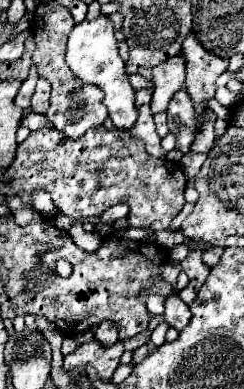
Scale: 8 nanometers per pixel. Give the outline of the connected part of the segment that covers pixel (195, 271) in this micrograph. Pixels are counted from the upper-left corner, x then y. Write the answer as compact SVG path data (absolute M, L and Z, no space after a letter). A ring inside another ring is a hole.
M191 251L183 261L181 261L183 271L189 275L191 281L195 281L199 287L201 283L205 283L207 275L209 275L209 267L201 261L201 251Z

